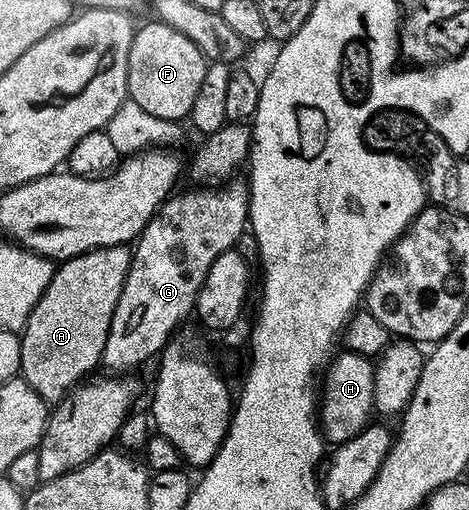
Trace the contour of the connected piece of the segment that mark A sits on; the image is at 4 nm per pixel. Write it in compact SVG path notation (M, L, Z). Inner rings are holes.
M106 246L73 258L65 258L53 269L46 292L42 292L38 304L34 304L20 334L20 374L30 384L30 388L42 396L44 402L55 404L67 398L93 373L91 370L95 366L97 368L101 365L114 308L122 294L123 285L126 284L131 263L132 250L128 246Z

